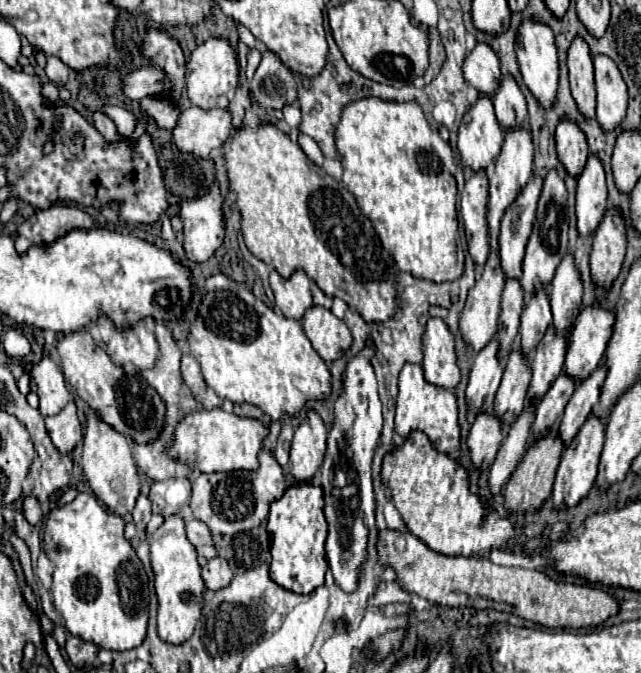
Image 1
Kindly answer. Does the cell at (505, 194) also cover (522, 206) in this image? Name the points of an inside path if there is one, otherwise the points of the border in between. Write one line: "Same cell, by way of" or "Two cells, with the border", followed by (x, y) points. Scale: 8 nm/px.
Two cells, with the border (498, 252), (498, 238), (503, 215), (513, 204), (513, 201), (521, 194), (521, 191), (533, 178), (534, 174)

